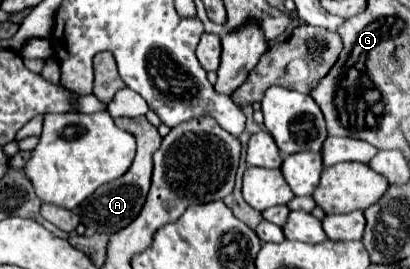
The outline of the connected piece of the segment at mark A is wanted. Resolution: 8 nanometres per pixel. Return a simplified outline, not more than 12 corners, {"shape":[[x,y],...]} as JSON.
{"shape":[[115,118],[137,140],[131,168],[79,208],[93,232],[115,234],[141,212],[161,144],[145,118]]}

